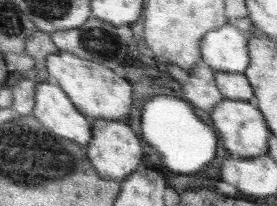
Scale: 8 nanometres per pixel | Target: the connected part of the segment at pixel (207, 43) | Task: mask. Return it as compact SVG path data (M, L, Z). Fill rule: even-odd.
M223 25L209 32L201 41L203 60L217 72L241 73L248 67L247 37L233 25Z

